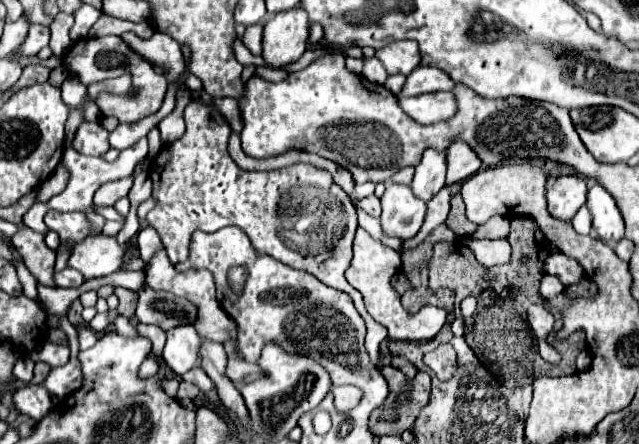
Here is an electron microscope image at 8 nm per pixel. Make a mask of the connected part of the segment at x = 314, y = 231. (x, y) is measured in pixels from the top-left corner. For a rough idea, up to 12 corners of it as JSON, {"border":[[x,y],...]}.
{"border":[[187,103],[149,165],[171,263],[237,225],[259,255],[345,291],[387,329],[345,279],[357,211],[327,171],[243,171],[223,113]]}

